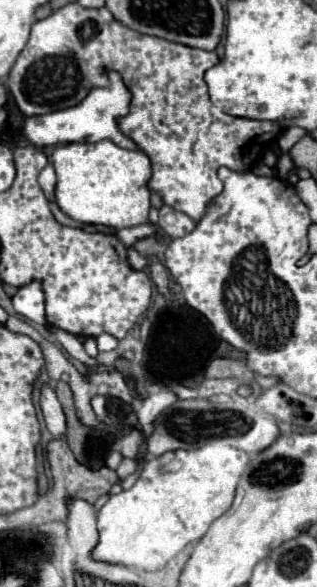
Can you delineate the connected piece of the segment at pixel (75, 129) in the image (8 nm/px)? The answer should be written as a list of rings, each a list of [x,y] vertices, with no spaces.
[[[109,71],[109,87],[95,87],[89,91],[89,95],[75,107],[59,109],[47,115],[39,117],[27,117],[23,125],[23,135],[37,147],[47,145],[65,145],[65,143],[99,143],[99,141],[113,141],[115,145],[123,149],[139,149],[135,141],[125,137],[119,131],[119,119],[129,113],[131,103],[131,91],[123,83],[121,75],[117,71]]]

